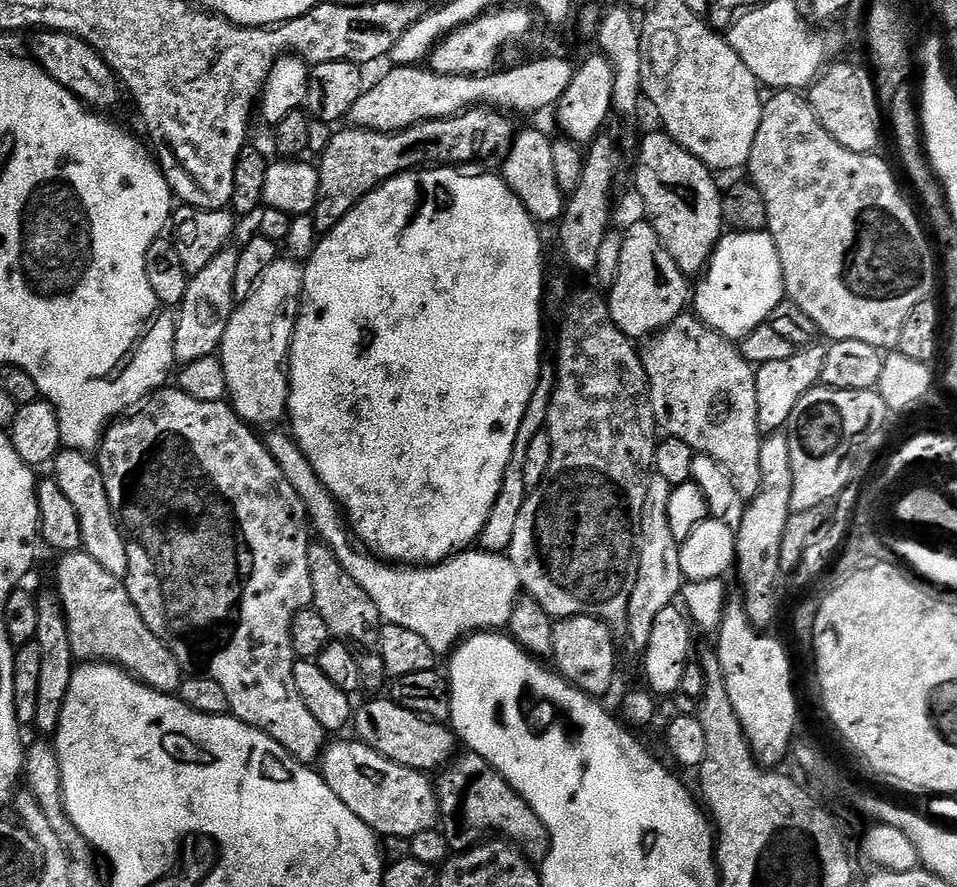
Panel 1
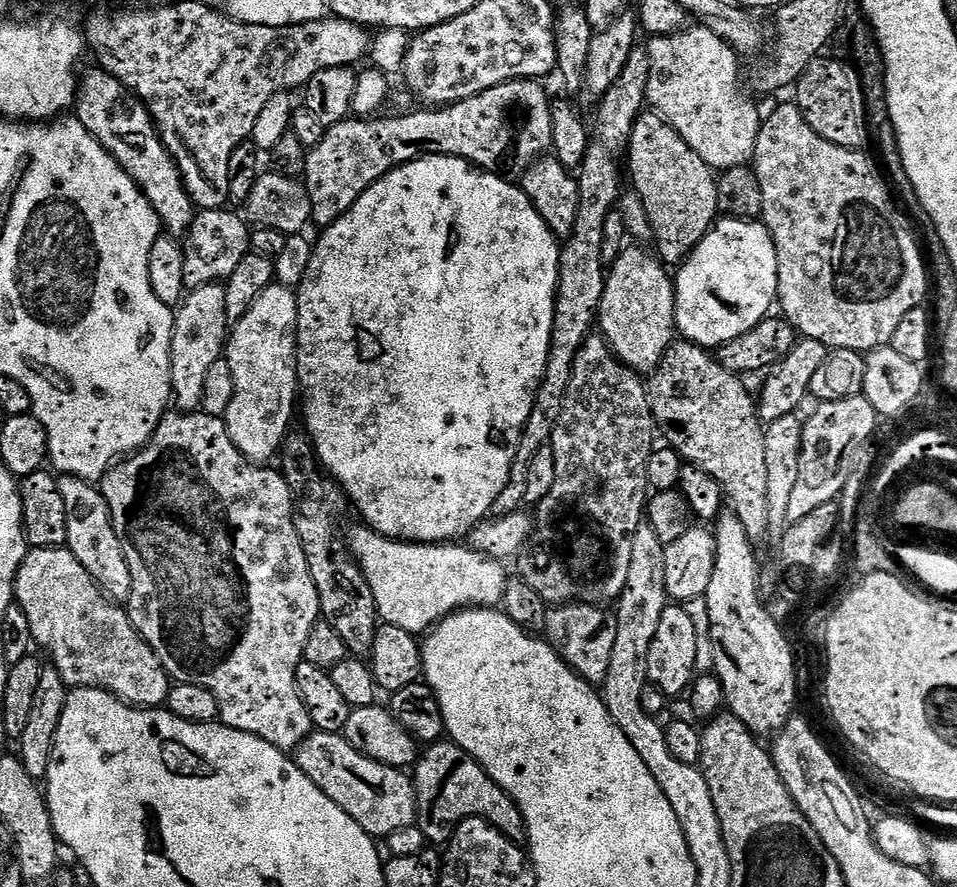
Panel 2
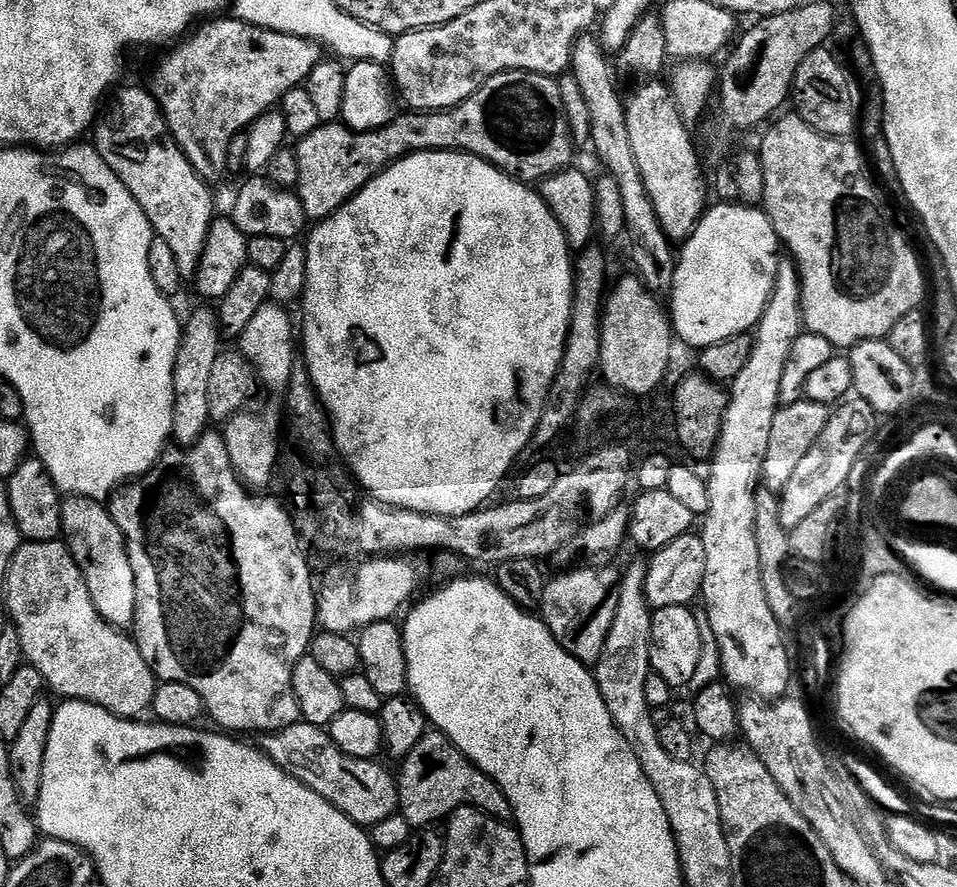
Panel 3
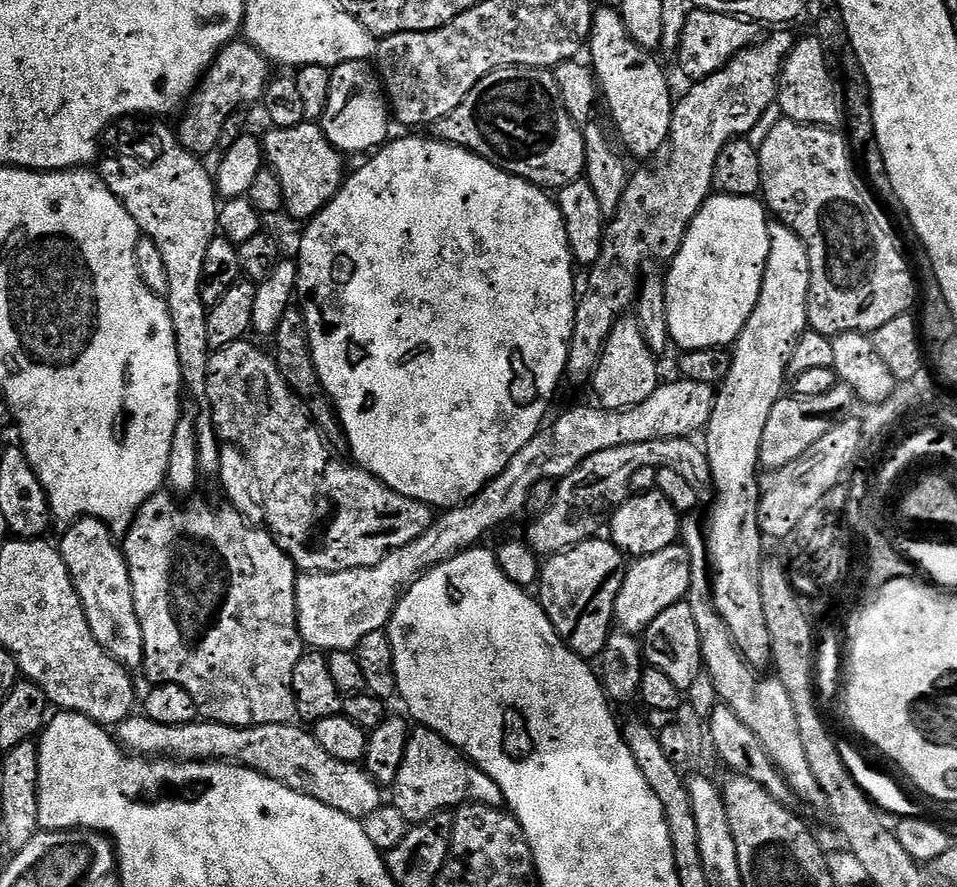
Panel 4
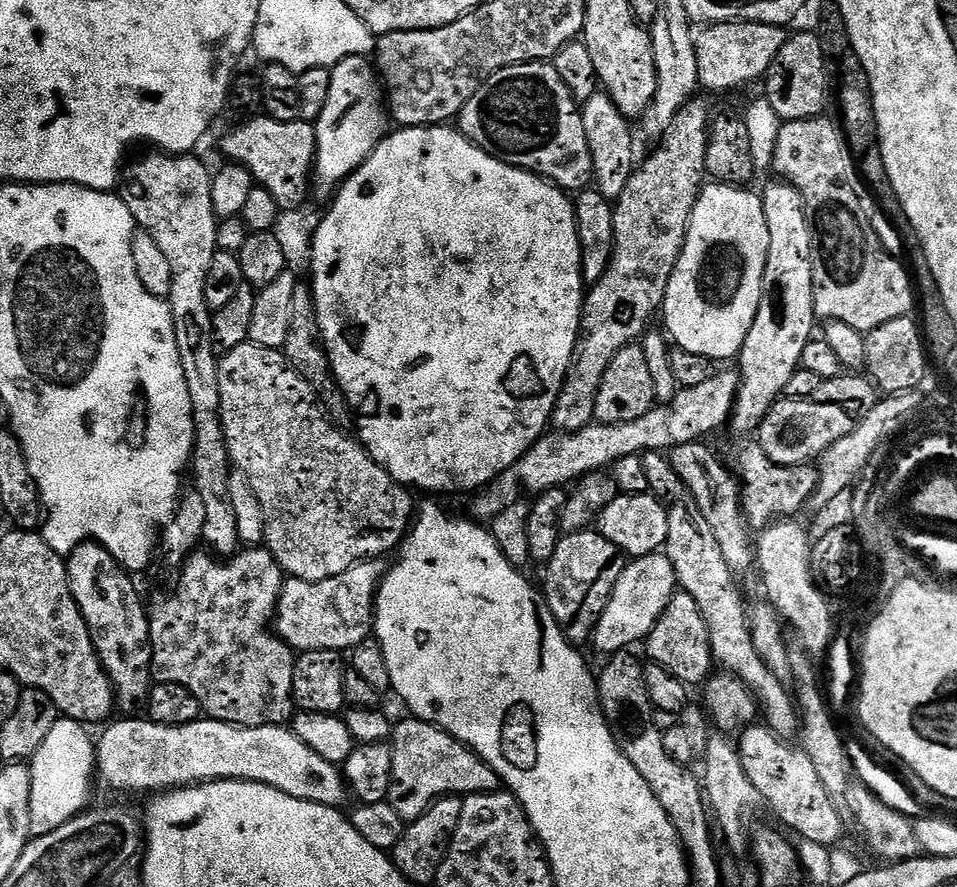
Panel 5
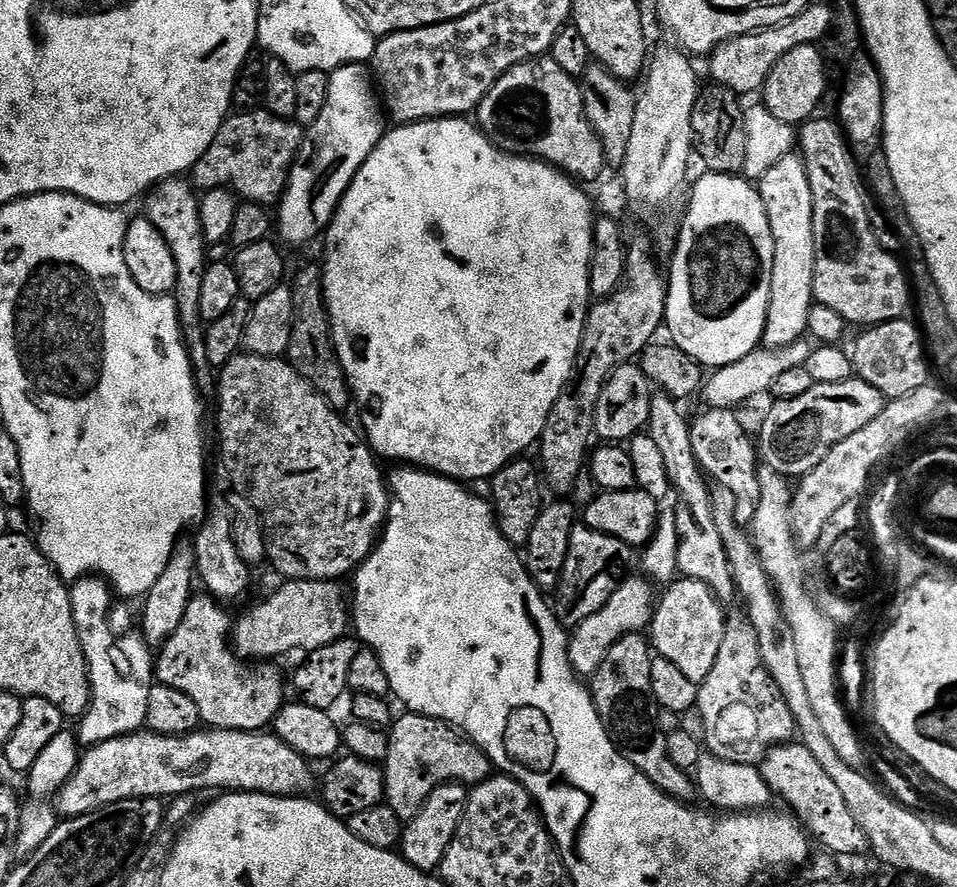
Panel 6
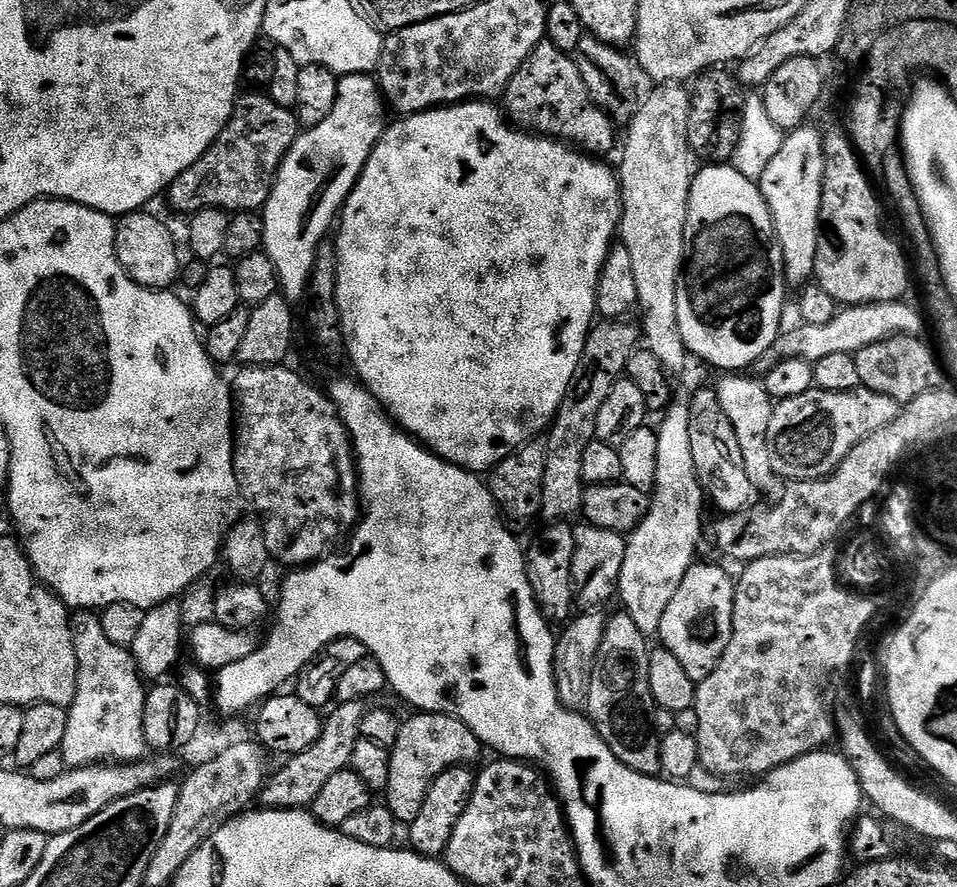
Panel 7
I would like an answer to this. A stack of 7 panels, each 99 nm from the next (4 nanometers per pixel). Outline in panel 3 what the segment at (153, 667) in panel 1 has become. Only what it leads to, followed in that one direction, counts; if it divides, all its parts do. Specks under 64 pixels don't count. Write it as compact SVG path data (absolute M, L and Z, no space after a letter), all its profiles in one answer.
M60 540L21 543L8 567L2 592L4 604L8 607L7 619L18 630L18 638L22 638L24 659L31 668L38 670L38 674L42 674L51 691L53 688L64 700L85 700L125 718L143 717L143 712L151 709L158 683L156 675L150 670L146 658L142 658L142 650L135 639L98 614L94 598L90 598L90 590L67 544Z

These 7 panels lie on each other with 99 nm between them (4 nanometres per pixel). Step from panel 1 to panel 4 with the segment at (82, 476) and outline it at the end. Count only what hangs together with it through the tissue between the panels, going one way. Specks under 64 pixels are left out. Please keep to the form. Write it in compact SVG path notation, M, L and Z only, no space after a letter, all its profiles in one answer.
M81 516L79 520L67 525L63 531L64 537L58 540L58 547L80 595L86 622L94 638L98 638L105 652L109 652L125 668L143 669L142 626L134 610L130 570L128 563L124 561L117 537L103 520L93 516Z

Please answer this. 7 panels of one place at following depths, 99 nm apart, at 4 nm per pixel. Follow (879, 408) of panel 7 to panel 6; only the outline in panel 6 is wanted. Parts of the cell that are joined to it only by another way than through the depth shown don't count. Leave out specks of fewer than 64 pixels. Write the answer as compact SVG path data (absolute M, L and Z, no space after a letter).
M853 378L846 382L830 382L829 384L813 384L810 390L806 390L806 394L798 394L798 398L790 398L789 400L776 400L773 408L764 416L764 421L760 424L760 440L758 436L758 456L763 463L771 466L776 472L782 473L786 478L799 478L807 474L810 470L814 470L814 466L818 466L818 462L822 462L822 458L826 458L826 454L830 454L830 450L834 450L834 446L838 442L842 442L846 438L850 438L850 434L858 434L858 430L862 430L866 426L870 426L870 422L874 422L874 418L878 418L878 414L882 414L885 406L884 395L878 390L874 390L874 386L870 386L864 380Z

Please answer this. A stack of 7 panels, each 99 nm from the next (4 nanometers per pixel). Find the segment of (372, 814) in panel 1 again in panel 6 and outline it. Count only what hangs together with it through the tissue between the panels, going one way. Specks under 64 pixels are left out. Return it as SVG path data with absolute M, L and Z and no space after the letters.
M213 728L211 730L197 730L188 732L185 736L163 736L157 732L141 730L131 732L128 736L119 736L118 738L110 738L101 744L91 745L87 749L88 752L79 757L76 762L74 774L61 787L54 797L54 807L61 817L71 818L73 816L85 816L91 812L96 812L99 808L110 806L114 802L122 802L123 800L146 800L149 798L175 798L177 796L186 796L189 794L200 794L203 788L220 788L216 790L235 790L237 792L261 792L267 796L295 796L308 794L312 787L317 787L318 776L312 773L313 765L302 754L298 754L298 750L294 750L290 746L286 746L286 742L282 742L268 730L258 732L239 732L238 730L222 730L221 728Z

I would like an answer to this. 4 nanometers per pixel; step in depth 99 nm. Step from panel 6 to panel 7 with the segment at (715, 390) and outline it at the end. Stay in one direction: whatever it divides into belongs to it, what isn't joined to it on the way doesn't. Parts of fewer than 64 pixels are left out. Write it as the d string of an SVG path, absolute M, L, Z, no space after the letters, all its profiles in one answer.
M891 300L881 304L853 304L844 306L837 311L826 326L810 326L801 323L800 328L792 328L781 331L777 336L774 346L766 350L758 361L758 368L761 373L771 370L778 366L778 362L783 360L793 360L802 358L816 364L818 358L827 358L829 354L838 354L839 352L850 352L855 354L866 346L874 342L882 342L891 336L920 336L920 316L914 309L908 305L908 302Z

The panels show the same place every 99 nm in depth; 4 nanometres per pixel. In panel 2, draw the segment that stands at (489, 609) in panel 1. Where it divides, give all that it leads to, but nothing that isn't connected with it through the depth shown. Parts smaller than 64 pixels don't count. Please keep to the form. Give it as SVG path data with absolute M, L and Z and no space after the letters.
M355 522L356 524L347 525L346 528L346 539L348 542L348 549L352 552L353 558L359 564L362 574L366 578L366 582L370 586L370 590L374 594L374 602L376 603L376 614L377 617L383 623L389 624L390 626L402 626L402 630L413 634L424 634L429 630L436 627L440 621L444 620L446 617L452 615L453 612L458 612L466 608L496 608L497 605L503 601L504 591L508 585L510 579L509 573L504 573L505 565L499 560L492 560L488 556L484 556L481 552L476 552L470 546L463 546L464 548L459 548L461 545L456 542L445 542L442 544L413 544L411 542L405 542L403 540L392 540L389 536L383 536L378 534L372 528L368 527L367 524L363 522Z

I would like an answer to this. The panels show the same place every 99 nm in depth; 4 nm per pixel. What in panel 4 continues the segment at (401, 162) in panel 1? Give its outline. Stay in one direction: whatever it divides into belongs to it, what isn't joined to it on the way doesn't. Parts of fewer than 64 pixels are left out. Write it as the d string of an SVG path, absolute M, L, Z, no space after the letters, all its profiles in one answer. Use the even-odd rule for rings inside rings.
M499 68L486 74L486 78L482 78L482 82L478 82L478 86L474 86L474 90L470 90L462 102L458 102L455 110L450 110L450 114L431 125L430 132L435 139L453 144L455 148L465 148L467 152L481 156L511 176L528 180L545 190L570 186L570 182L584 175L584 133L581 125L576 124L570 114L566 114L562 94L558 94L558 82L554 82L554 74L546 68ZM303 122L289 128L269 127L269 132L262 136L264 145L264 159L267 167L278 174L278 180L282 182L282 194L284 195L284 212L292 215L294 219L307 222L322 211L330 201L338 194L346 179L344 172L345 153L339 152L332 145L330 138L326 138L323 127L316 122Z

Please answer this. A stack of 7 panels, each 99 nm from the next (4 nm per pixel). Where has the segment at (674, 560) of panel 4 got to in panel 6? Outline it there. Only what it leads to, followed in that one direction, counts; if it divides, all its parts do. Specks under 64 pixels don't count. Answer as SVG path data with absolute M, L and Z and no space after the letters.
M625 579L616 587L614 594L610 594L610 602L606 602L606 606L598 610L598 614L590 614L586 622L571 629L568 657L577 677L591 678L606 658L610 646L614 646L614 642L618 642L623 636L643 633L651 625L658 596L657 593L652 593L653 585L647 579L639 579Z

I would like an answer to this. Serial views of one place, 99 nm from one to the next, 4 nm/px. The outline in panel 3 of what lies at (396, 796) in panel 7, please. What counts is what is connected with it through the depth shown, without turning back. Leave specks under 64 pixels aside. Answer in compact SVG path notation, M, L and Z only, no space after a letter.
M429 730L410 750L405 760L399 761L396 789L400 792L399 815L412 824L413 829L419 830L436 826L447 821L454 810L459 808L477 808L496 820L505 822L513 819L514 813L506 794L485 772L478 770L455 748L448 736L441 732Z

